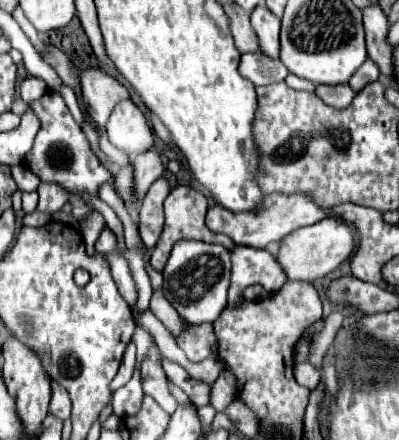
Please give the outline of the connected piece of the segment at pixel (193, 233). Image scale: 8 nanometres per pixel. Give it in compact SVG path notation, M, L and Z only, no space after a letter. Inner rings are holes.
M177 186L177 188L173 188L173 192L171 192L171 194L167 196L167 200L165 200L165 226L163 226L161 238L159 238L157 246L153 248L153 252L151 252L150 264L153 268L160 272L163 270L167 258L170 256L173 244L179 242L179 240L215 242L215 244L221 244L221 246L233 250L235 242L233 242L231 238L227 238L227 236L223 236L223 234L215 234L215 232L211 232L211 230L205 226L205 222L203 222L203 220L205 220L205 212L207 212L207 198L205 198L201 192L197 192L197 190L189 188L189 186Z

